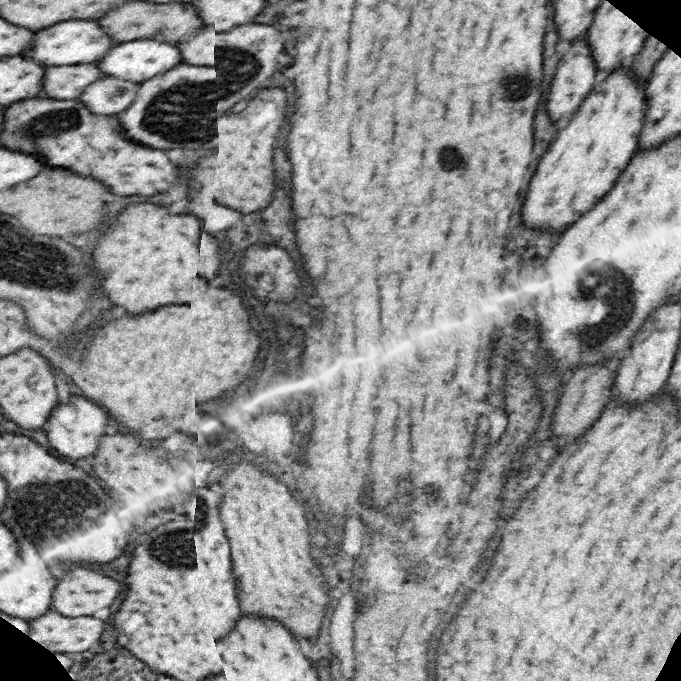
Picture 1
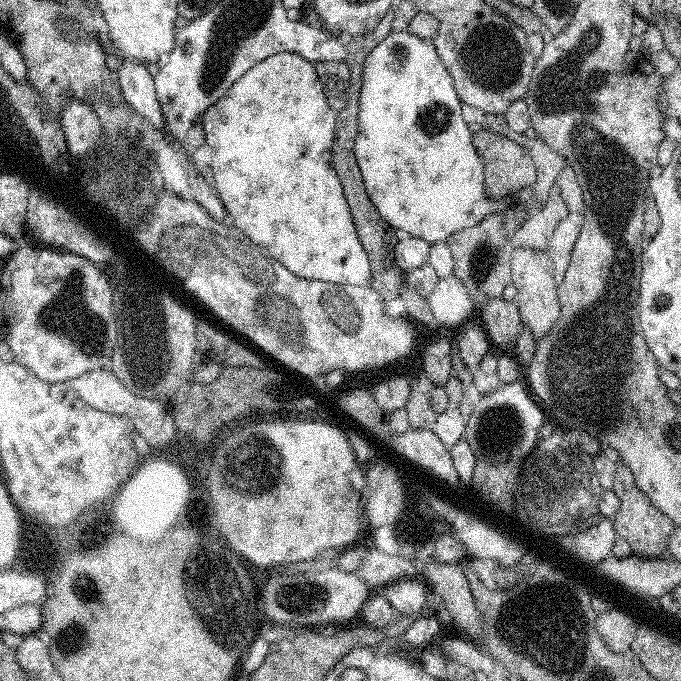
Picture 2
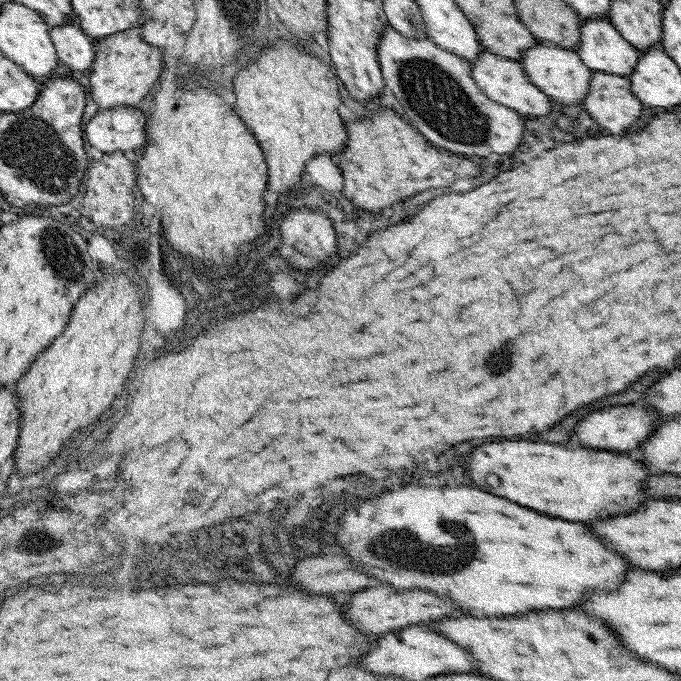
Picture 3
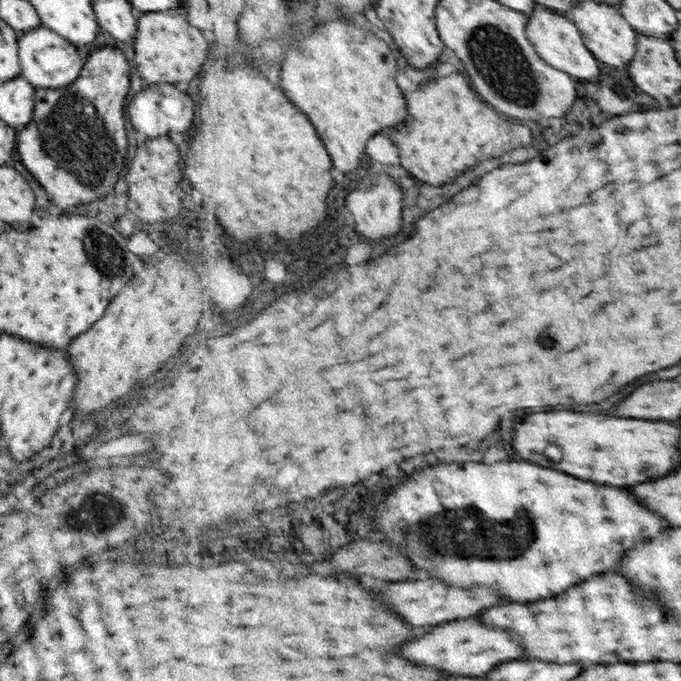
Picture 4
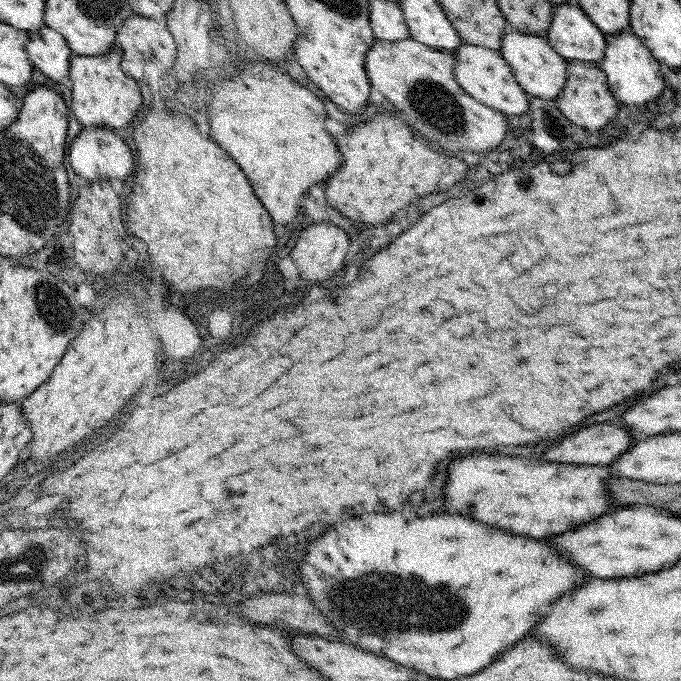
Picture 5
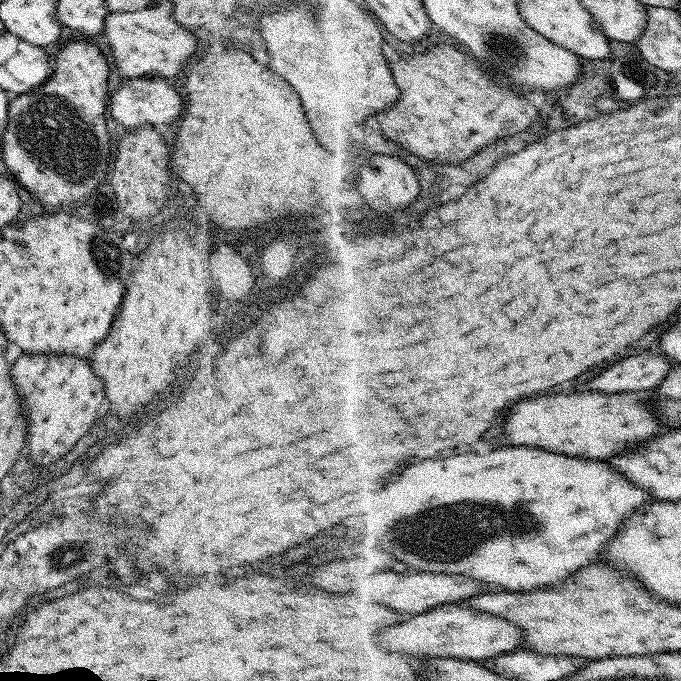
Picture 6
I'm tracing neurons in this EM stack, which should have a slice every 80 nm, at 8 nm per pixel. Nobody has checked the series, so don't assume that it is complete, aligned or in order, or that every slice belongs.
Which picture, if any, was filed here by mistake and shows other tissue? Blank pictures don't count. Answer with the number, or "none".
2

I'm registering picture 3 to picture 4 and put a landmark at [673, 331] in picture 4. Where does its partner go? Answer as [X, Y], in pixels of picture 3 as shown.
[616, 351]

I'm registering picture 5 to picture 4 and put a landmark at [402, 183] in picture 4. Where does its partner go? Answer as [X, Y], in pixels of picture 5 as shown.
[343, 233]

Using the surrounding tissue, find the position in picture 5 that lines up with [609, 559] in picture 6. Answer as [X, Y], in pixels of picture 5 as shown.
[516, 644]

